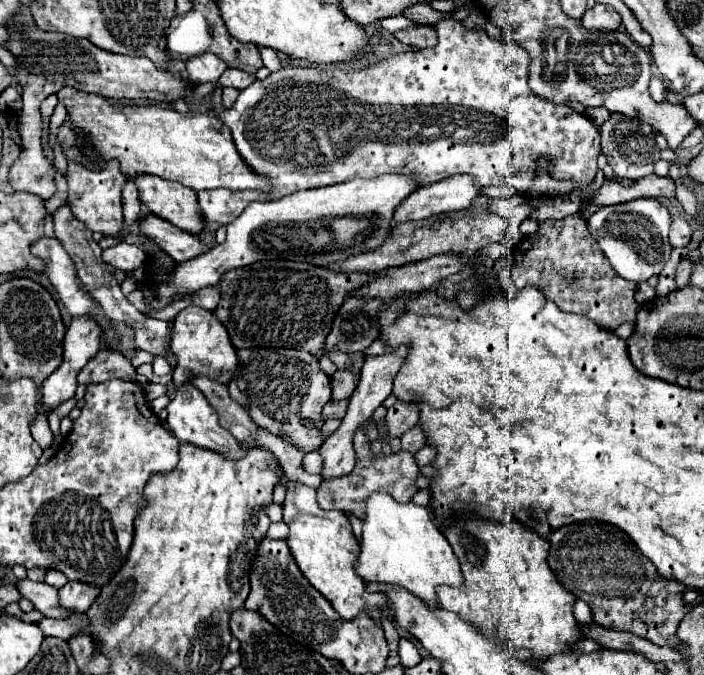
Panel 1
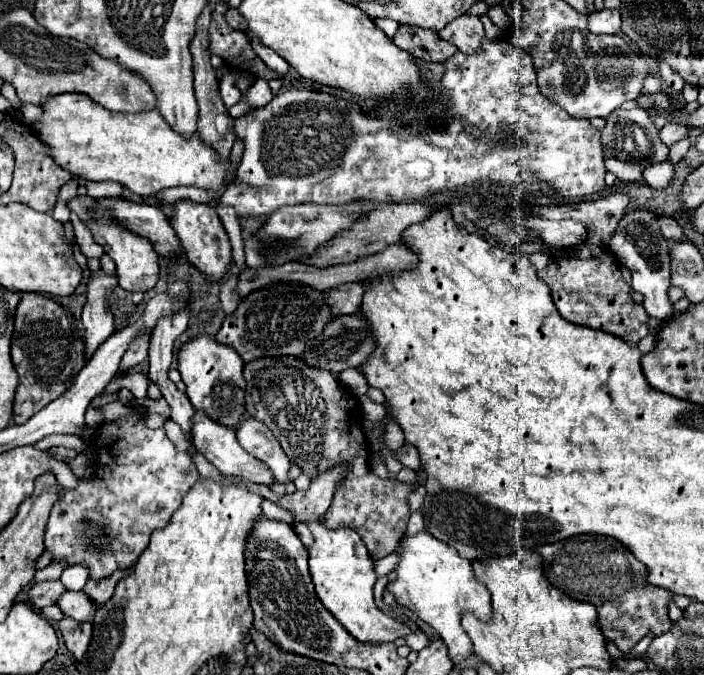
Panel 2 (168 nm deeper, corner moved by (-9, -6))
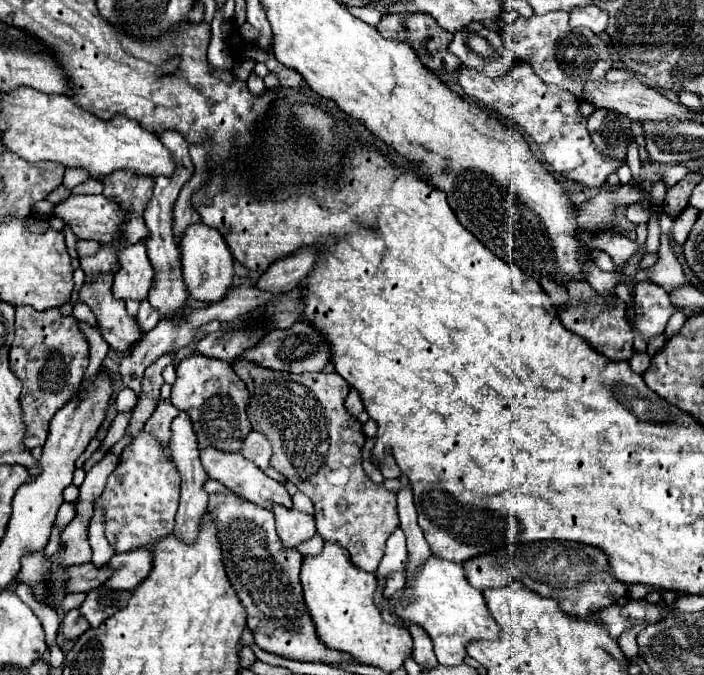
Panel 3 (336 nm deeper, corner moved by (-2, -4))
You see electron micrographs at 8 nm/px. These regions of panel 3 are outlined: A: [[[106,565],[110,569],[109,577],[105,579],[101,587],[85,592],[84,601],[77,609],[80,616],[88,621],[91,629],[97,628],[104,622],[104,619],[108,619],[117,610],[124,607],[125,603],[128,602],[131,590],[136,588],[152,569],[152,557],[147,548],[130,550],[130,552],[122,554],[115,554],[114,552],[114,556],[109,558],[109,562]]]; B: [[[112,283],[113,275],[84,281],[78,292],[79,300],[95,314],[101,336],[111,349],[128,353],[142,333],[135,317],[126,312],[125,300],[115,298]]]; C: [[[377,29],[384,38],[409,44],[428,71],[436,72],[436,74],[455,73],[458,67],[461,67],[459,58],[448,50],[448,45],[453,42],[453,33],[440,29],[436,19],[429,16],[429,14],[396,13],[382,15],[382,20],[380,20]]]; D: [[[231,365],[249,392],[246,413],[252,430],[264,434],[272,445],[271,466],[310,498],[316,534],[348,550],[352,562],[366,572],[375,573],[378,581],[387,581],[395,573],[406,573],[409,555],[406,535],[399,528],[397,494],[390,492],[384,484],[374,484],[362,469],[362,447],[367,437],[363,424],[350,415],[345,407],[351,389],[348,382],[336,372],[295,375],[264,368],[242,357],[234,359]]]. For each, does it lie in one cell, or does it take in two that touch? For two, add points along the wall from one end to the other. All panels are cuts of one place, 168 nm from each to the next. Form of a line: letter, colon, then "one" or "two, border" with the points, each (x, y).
A: two, border (102, 586), (110, 589), (127, 589), (130, 591)
B: one
C: one
D: two, border (398, 526), (386, 538), (383, 555), (379, 559), (375, 572)

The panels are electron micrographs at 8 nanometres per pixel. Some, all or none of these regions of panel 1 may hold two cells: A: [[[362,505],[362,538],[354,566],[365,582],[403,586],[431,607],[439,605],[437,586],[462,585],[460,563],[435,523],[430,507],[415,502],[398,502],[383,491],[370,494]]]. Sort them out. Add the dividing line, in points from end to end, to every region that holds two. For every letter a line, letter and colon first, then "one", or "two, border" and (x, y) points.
A: one

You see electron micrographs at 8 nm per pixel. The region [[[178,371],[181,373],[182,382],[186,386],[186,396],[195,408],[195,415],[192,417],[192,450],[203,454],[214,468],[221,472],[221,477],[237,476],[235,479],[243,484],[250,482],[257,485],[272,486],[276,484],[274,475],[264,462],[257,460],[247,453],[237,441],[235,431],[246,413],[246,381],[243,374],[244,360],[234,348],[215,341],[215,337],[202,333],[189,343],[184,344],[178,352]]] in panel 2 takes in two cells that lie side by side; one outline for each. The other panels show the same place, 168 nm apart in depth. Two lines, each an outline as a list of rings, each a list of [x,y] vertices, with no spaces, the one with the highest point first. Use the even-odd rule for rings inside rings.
[[[202,333],[178,352],[178,371],[186,386],[186,396],[195,411],[205,412],[206,416],[236,431],[246,413],[246,381],[243,374],[244,360],[234,348],[215,341],[215,337]]]
[[[196,411],[192,417],[192,450],[203,454],[214,468],[221,472],[221,477],[237,476],[241,480],[235,479],[243,484],[250,482],[257,485],[272,486],[276,484],[274,475],[264,462],[257,460],[247,453],[237,441],[235,431],[225,428],[222,424],[217,424],[206,416],[205,412]]]

